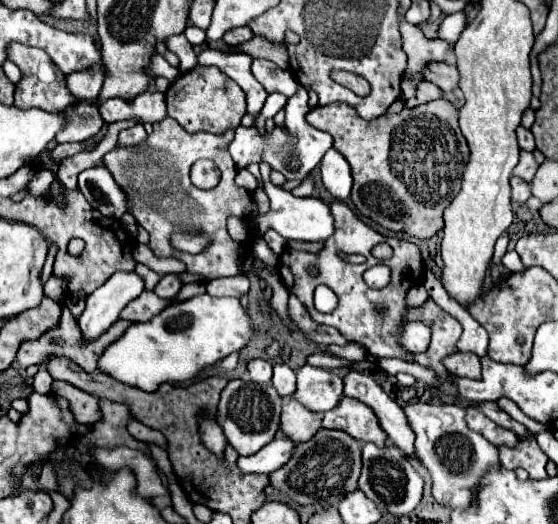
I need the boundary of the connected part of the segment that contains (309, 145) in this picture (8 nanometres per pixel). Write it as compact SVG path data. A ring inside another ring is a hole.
M299 86L299 90L289 98L287 106L285 106L285 124L283 128L275 126L273 132L265 132L259 136L259 128L251 126L239 126L235 130L235 138L229 144L229 154L233 158L233 162L237 164L237 168L247 168L249 164L269 164L273 170L281 172L285 178L289 180L303 180L305 176L311 174L311 170L321 162L323 154L331 148L333 138L323 132L317 130L315 126L311 126L305 120L305 114L311 110L309 106L309 92L307 88Z

